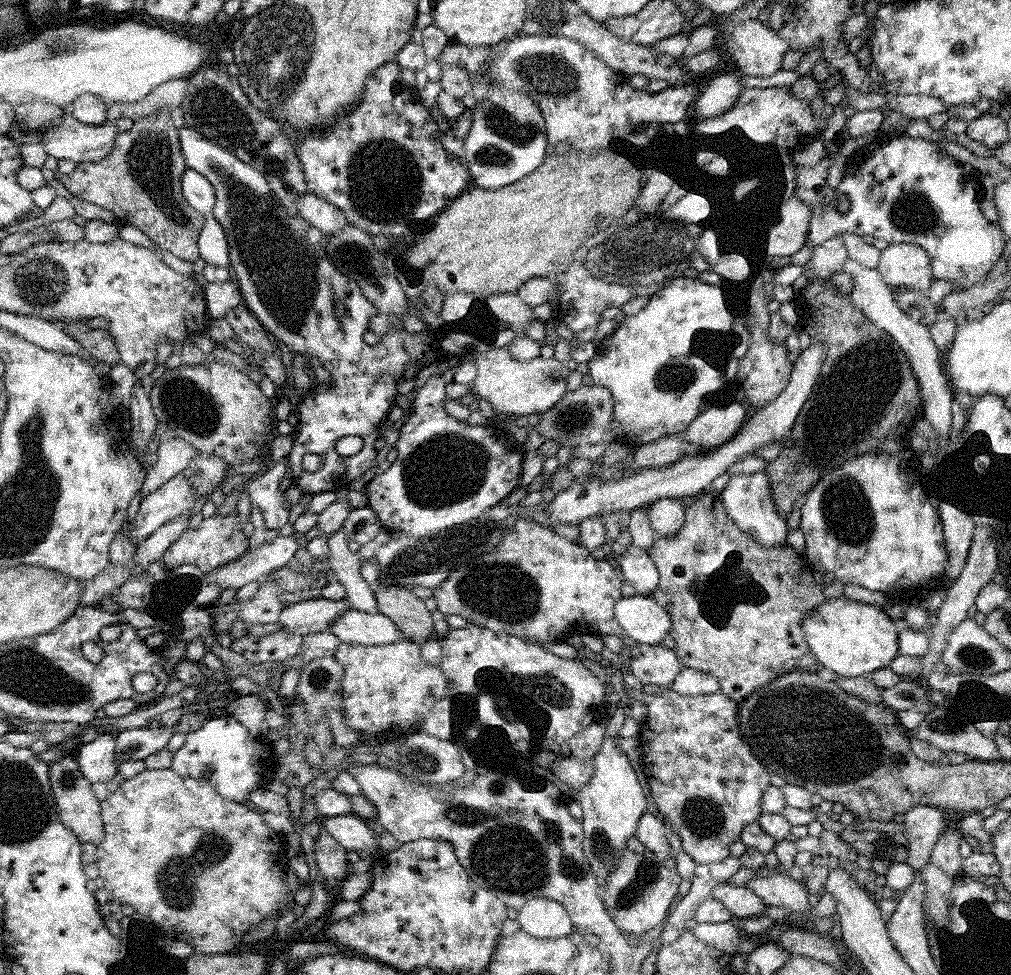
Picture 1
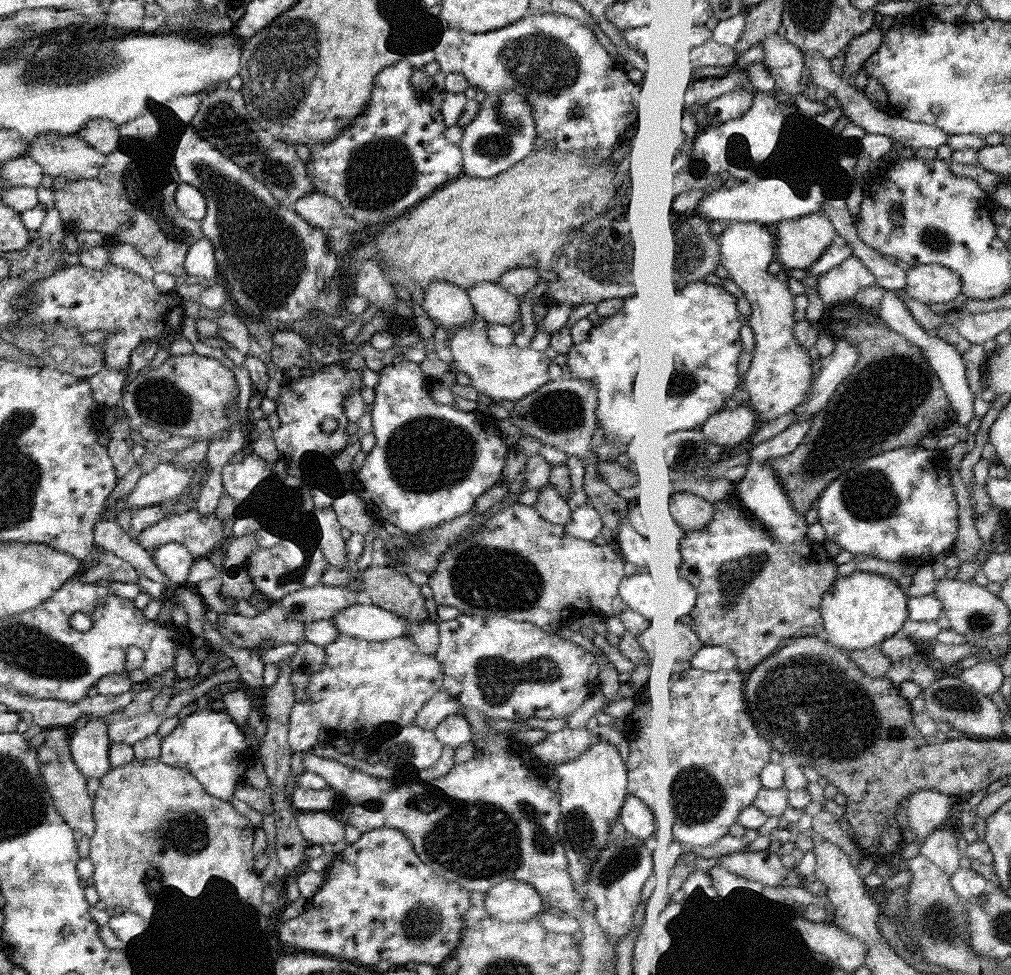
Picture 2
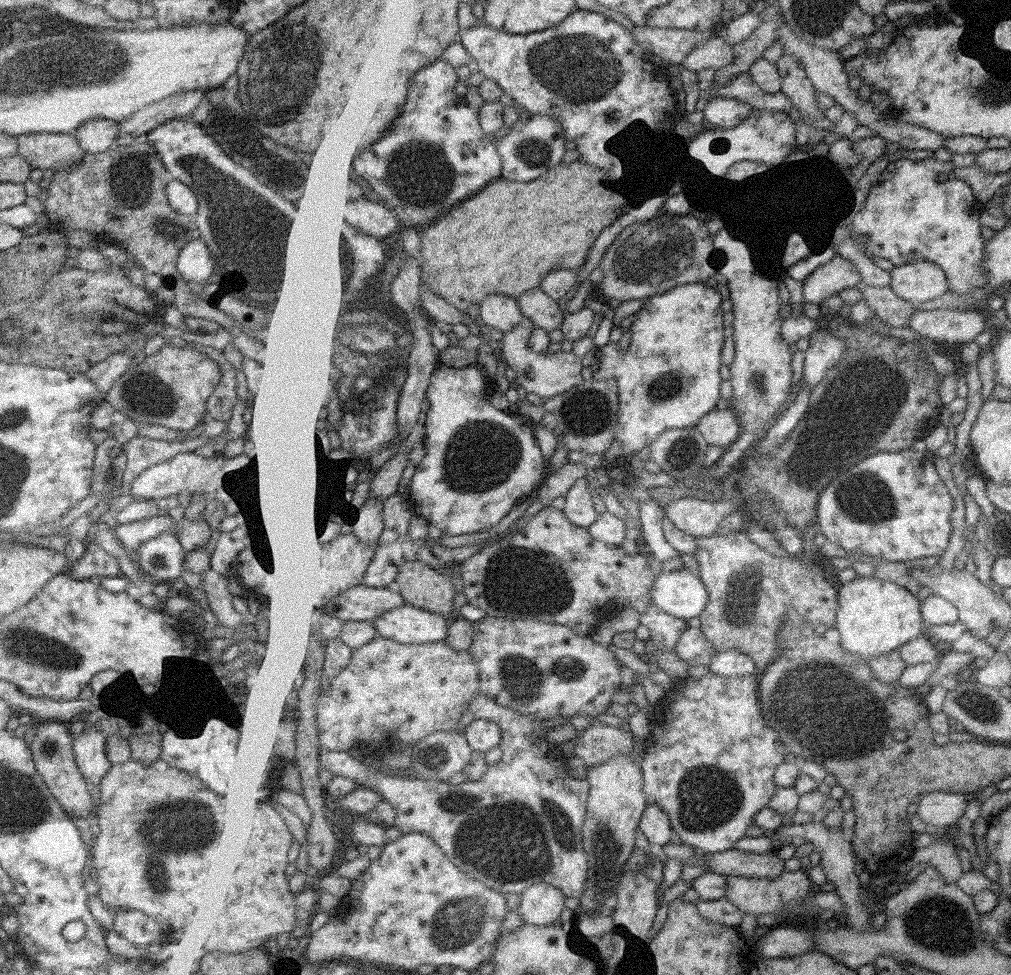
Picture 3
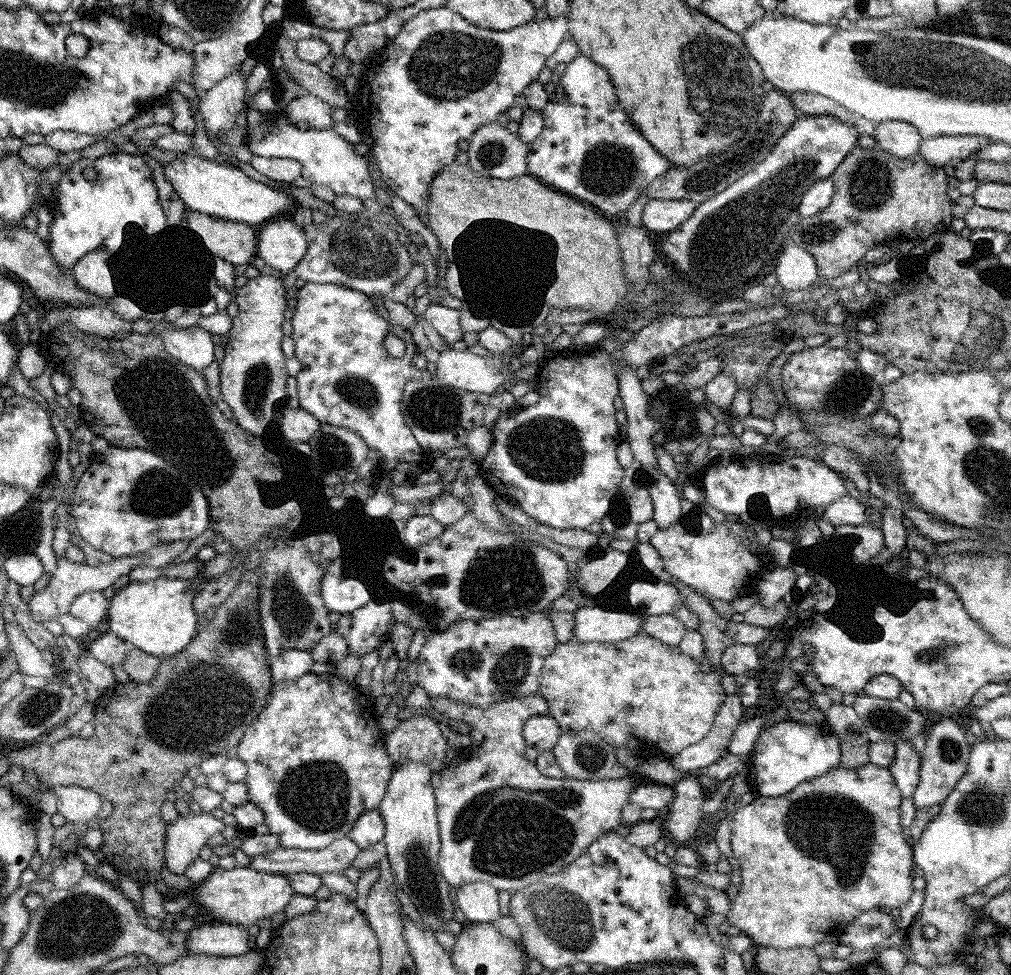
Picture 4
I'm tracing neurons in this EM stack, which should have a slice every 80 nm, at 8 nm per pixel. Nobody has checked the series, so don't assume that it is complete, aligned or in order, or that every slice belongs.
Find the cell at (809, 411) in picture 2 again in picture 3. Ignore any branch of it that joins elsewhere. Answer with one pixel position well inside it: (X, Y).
(826, 349)

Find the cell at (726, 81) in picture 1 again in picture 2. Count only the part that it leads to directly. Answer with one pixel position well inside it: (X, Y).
(732, 105)

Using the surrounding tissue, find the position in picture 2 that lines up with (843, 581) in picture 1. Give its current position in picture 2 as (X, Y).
(860, 554)

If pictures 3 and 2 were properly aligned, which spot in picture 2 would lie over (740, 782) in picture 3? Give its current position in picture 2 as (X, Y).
(730, 779)

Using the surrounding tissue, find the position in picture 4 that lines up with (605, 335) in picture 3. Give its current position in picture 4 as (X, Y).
(413, 333)

